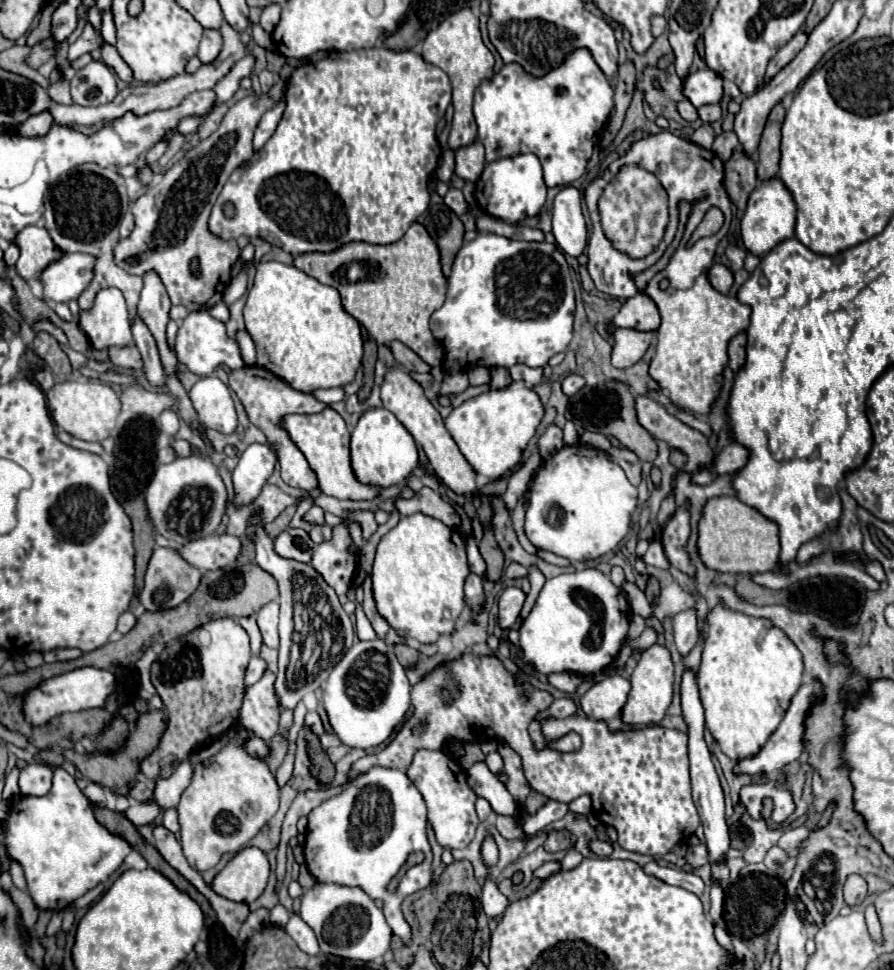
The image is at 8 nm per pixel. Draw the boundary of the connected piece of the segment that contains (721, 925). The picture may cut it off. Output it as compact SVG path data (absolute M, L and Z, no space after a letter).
M723 920L719 921L719 923L716 923L714 926L714 933L716 933L718 943L720 943L720 945L726 945L726 949L728 949L728 951L732 951L730 935L728 935L728 931L726 931L726 925Z

